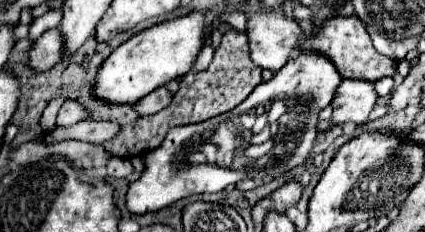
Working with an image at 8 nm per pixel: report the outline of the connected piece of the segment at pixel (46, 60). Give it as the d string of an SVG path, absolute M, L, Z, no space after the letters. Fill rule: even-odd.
M50 28L36 40L36 52L32 52L32 64L36 64L36 68L52 68L54 64L64 60L64 52L66 48L60 28Z

